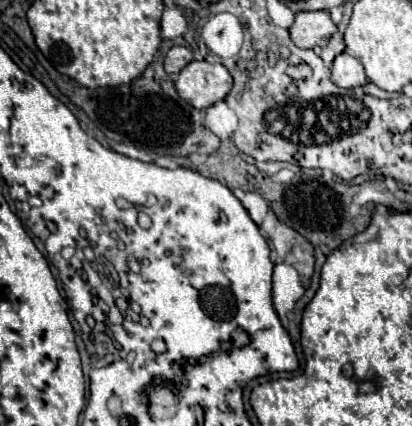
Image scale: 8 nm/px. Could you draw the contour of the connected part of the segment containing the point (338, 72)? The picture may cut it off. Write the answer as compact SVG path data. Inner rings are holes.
M340 53L336 59L334 59L334 65L332 65L332 83L338 85L338 87L362 87L366 85L366 73L364 73L364 67L362 63L348 55L348 53Z

